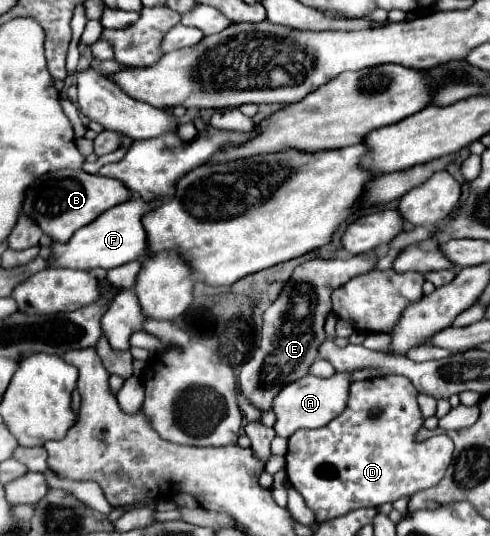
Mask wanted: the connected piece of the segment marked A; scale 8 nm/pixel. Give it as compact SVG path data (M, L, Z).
M337 372L331 378L317 378L307 374L305 378L285 386L285 390L281 390L277 394L277 398L273 400L273 412L277 416L275 422L275 432L277 436L281 434L281 438L289 438L295 430L299 428L321 428L327 422L331 422L335 416L339 416L345 408L347 402L347 394L349 394L349 372Z

